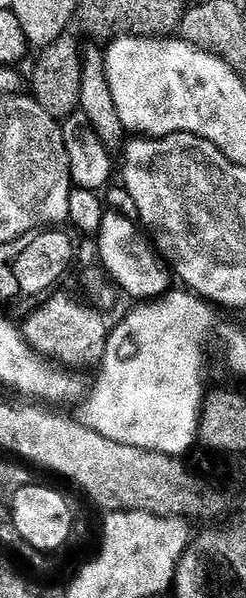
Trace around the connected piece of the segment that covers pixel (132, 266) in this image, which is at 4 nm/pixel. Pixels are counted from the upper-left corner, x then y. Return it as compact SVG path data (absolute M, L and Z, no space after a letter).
M105 210L96 240L101 266L125 296L127 294L134 301L149 301L171 290L172 272L169 264L157 252L149 236L135 220L124 217L116 210Z

